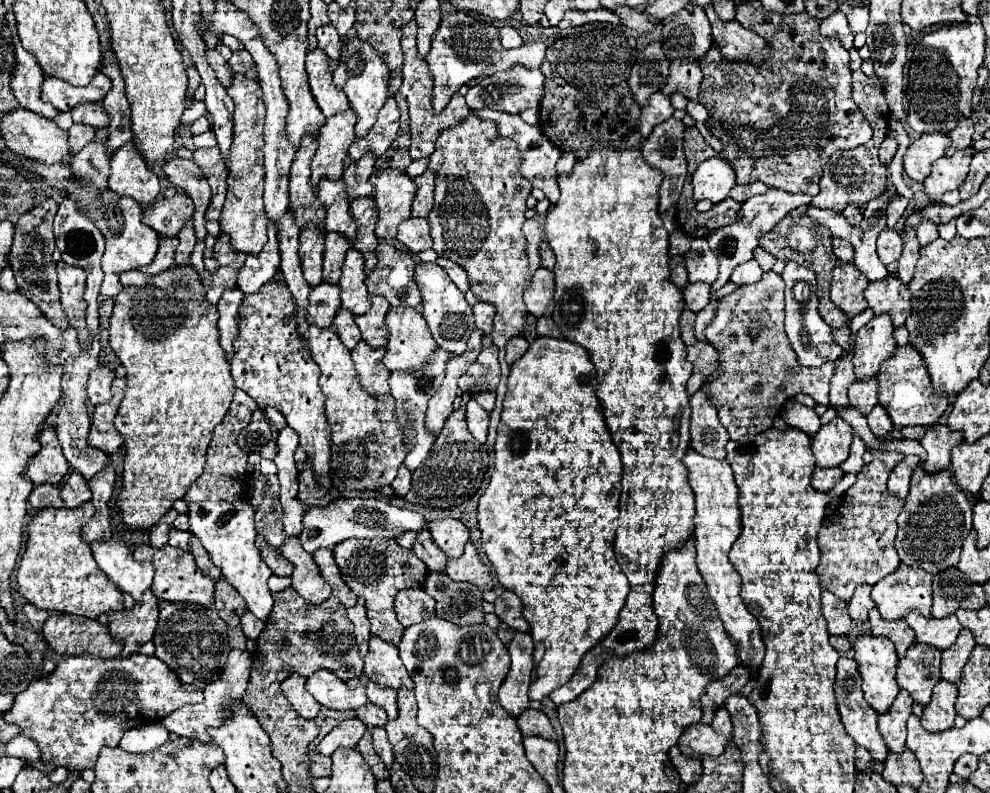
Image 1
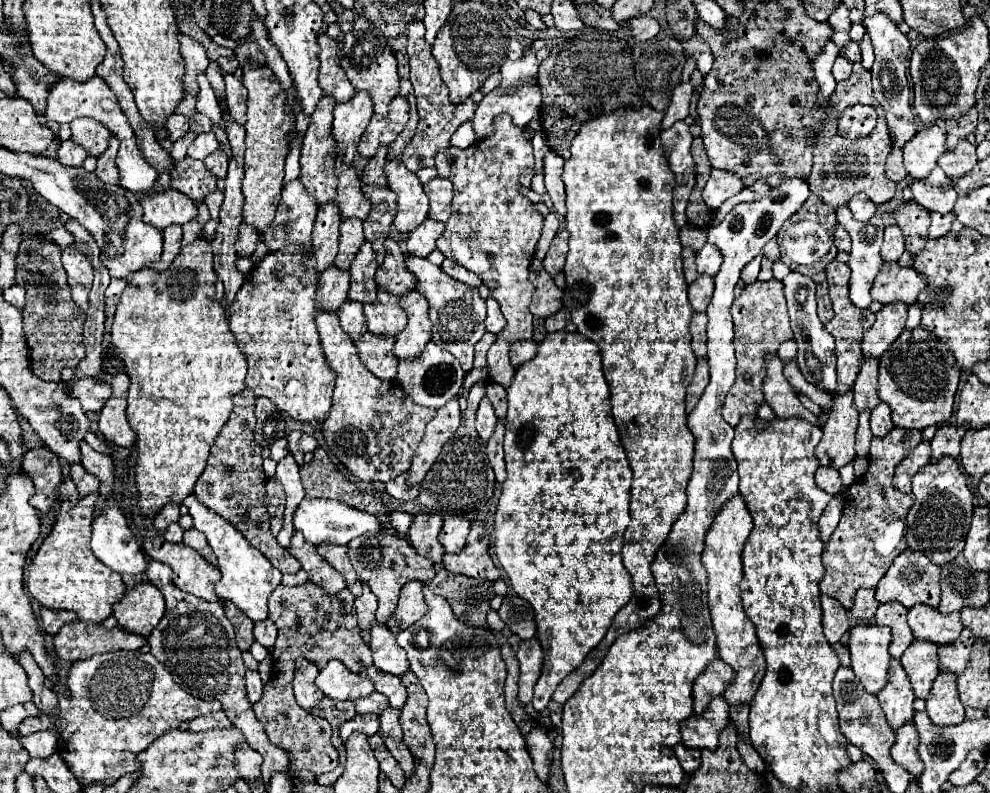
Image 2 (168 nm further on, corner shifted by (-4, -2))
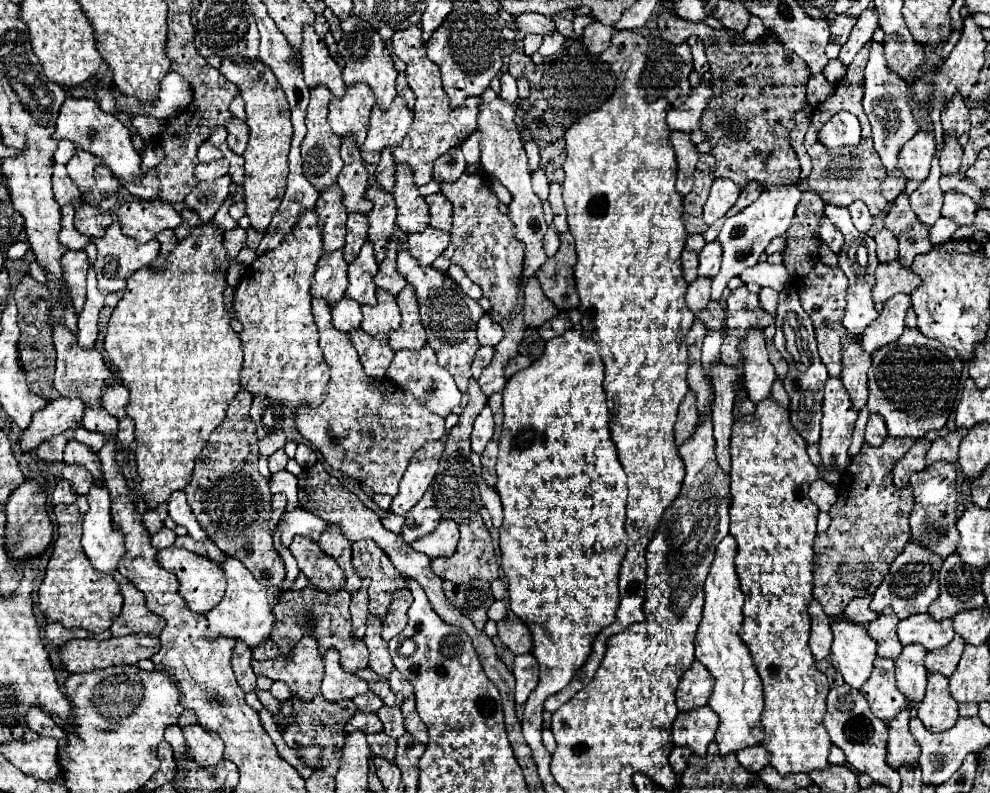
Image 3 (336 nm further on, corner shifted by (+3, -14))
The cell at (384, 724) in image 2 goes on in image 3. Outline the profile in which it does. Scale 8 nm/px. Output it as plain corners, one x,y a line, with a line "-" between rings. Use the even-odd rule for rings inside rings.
383,706
377,716
381,718
383,722
383,732
391,738
399,738
401,732
405,732
403,728
403,716
401,716
401,710
399,708
393,708
393,706

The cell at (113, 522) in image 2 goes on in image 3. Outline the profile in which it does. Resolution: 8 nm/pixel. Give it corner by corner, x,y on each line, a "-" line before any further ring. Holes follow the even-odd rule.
93,484
87,494
89,510
83,520
83,550
93,568
113,574
123,558
125,544
121,532
111,524
111,496
101,484

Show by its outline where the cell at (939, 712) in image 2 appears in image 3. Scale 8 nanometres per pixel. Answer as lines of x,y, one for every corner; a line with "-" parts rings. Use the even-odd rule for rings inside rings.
927,674
925,698
917,704
917,718
929,732
943,732
955,726
957,702
949,692
949,678
941,674

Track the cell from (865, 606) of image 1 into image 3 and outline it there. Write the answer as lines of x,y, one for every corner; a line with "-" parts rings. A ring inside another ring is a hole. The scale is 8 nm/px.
855,598
847,608
845,608
845,618
851,622
857,622
861,626
867,626
871,620
877,618
877,614
869,608
871,598

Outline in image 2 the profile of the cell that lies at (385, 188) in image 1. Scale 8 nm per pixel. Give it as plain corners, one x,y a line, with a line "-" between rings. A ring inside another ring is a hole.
388,162
384,166
388,188
396,194
398,212
392,226
398,232
412,232
428,216
428,196
414,172
410,172
402,162

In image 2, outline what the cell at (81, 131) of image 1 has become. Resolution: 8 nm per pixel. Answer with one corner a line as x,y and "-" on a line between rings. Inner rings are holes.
66,140
58,148
58,160
66,166
82,166
86,156
88,154
84,152
84,148
80,148
80,144
76,144
74,140

